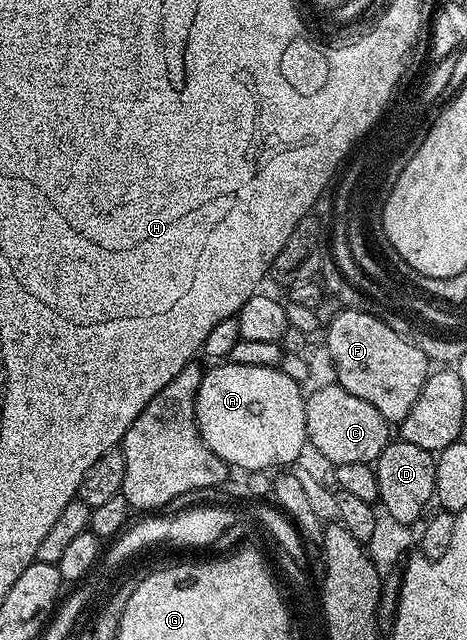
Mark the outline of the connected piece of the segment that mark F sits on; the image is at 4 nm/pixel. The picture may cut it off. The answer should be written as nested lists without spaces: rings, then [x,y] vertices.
[[[344,307],[325,326],[327,333],[327,353],[331,356],[331,365],[335,368],[334,380],[345,391],[357,395],[357,399],[365,399],[365,403],[373,403],[377,411],[389,423],[398,423],[409,415],[413,403],[417,403],[417,395],[421,395],[421,387],[429,376],[429,360],[419,350],[414,340],[403,338],[393,331],[386,320],[374,317],[363,309]]]

